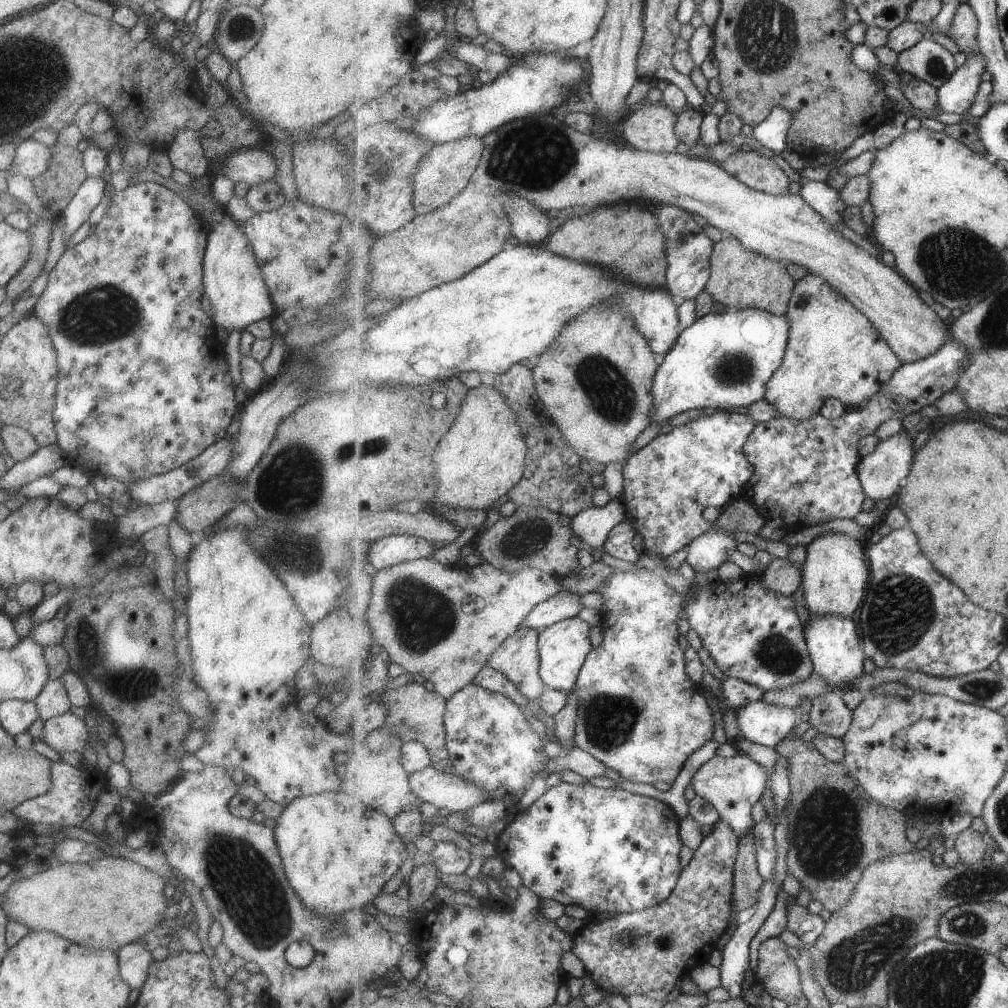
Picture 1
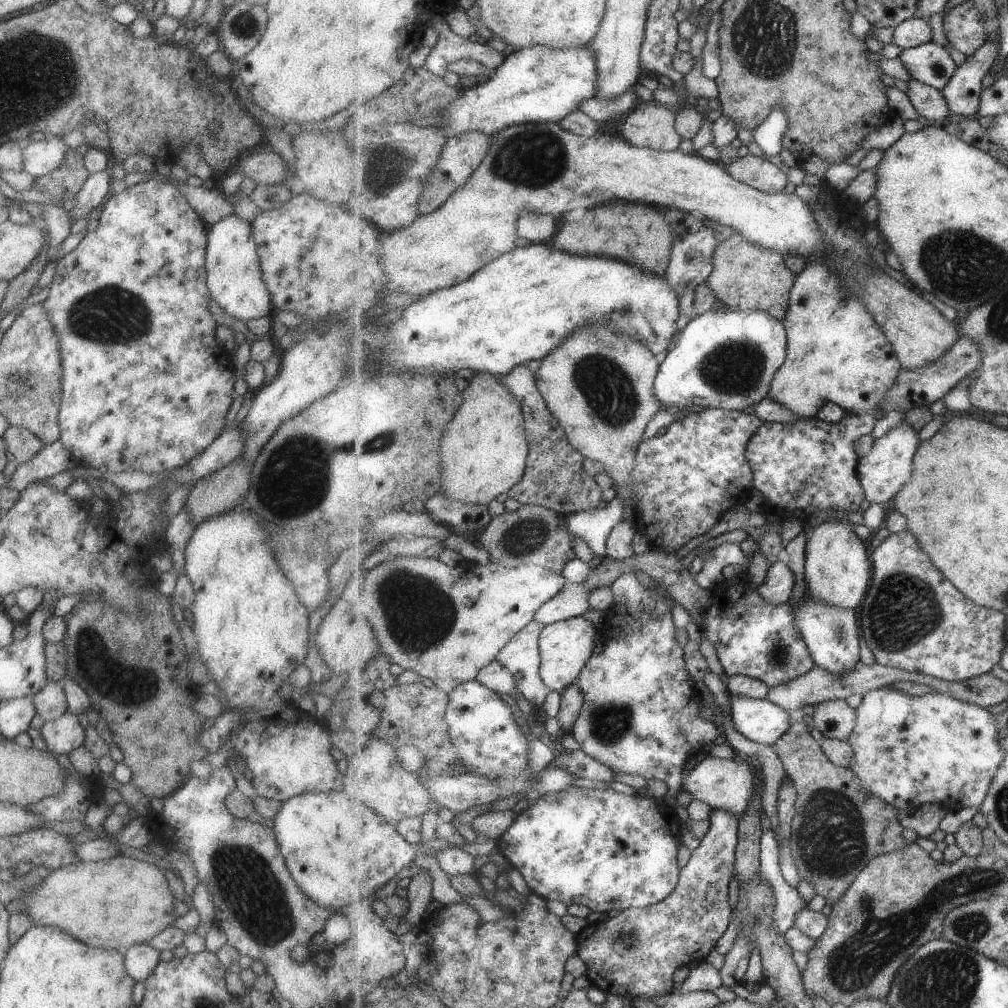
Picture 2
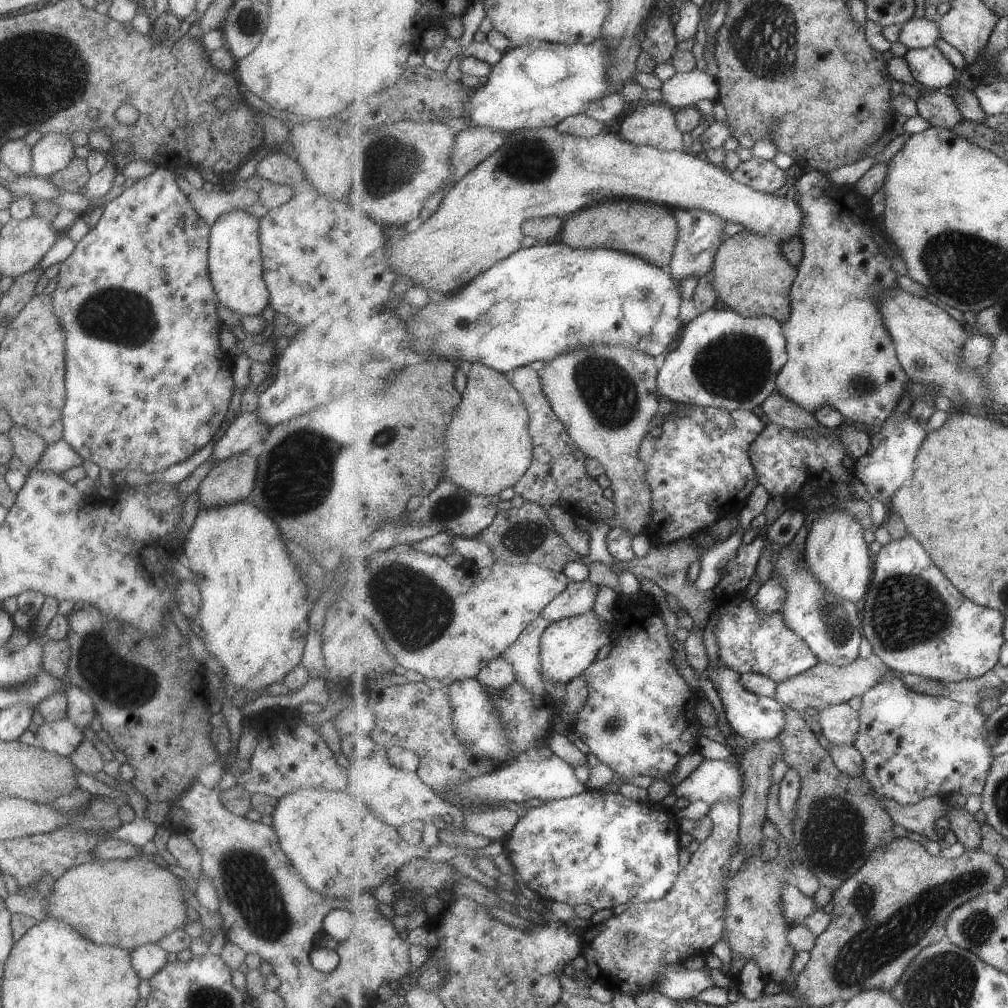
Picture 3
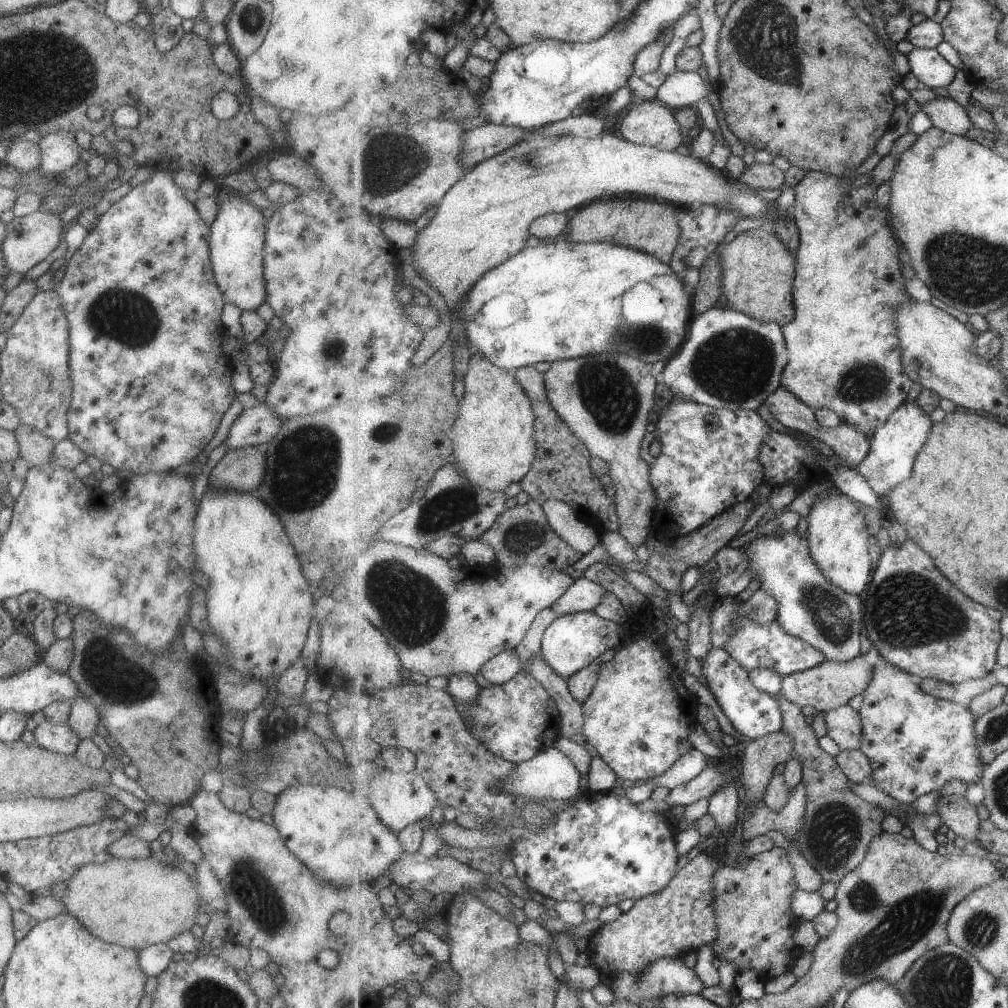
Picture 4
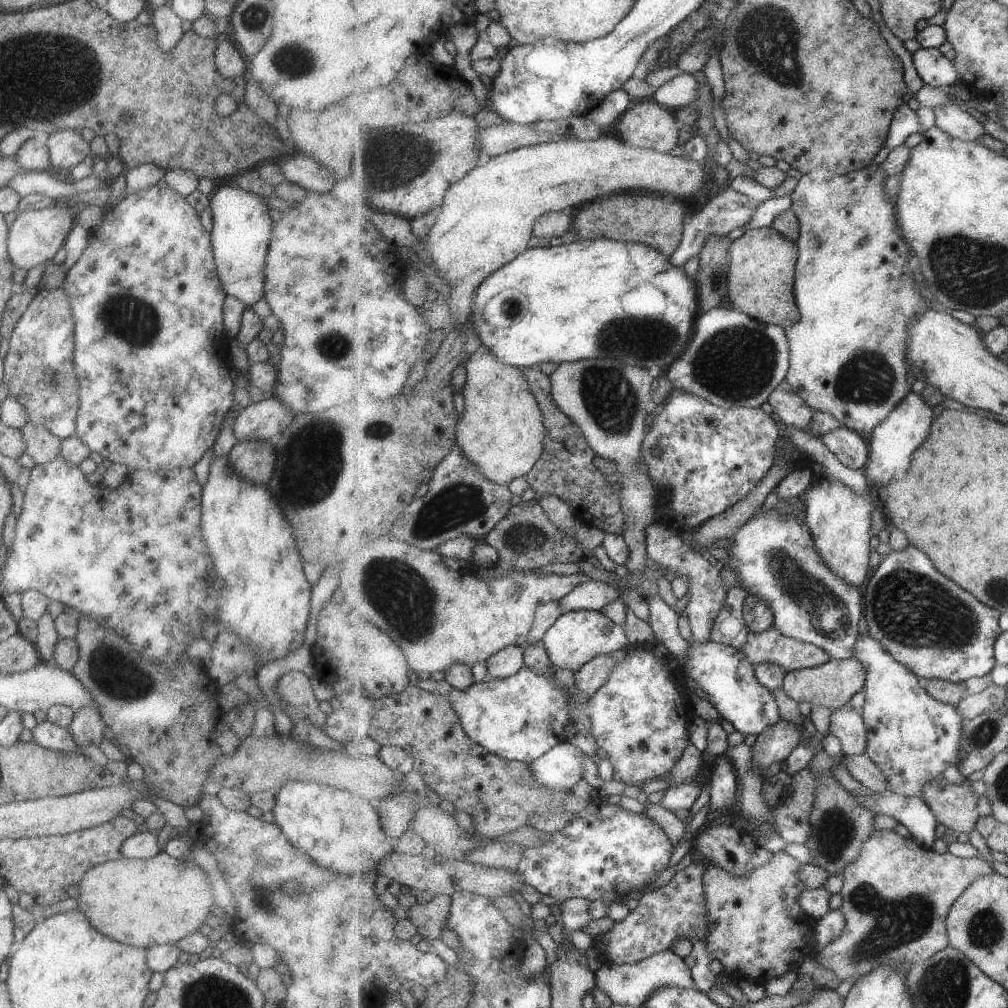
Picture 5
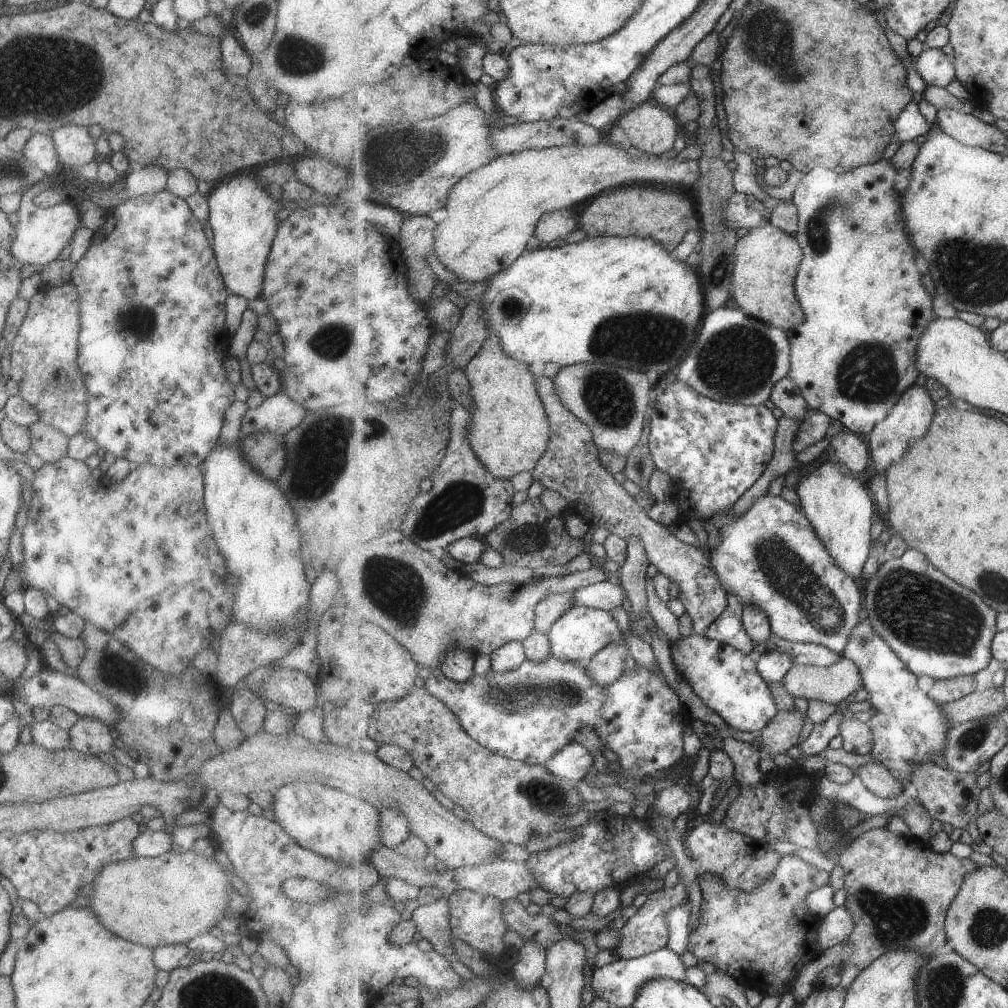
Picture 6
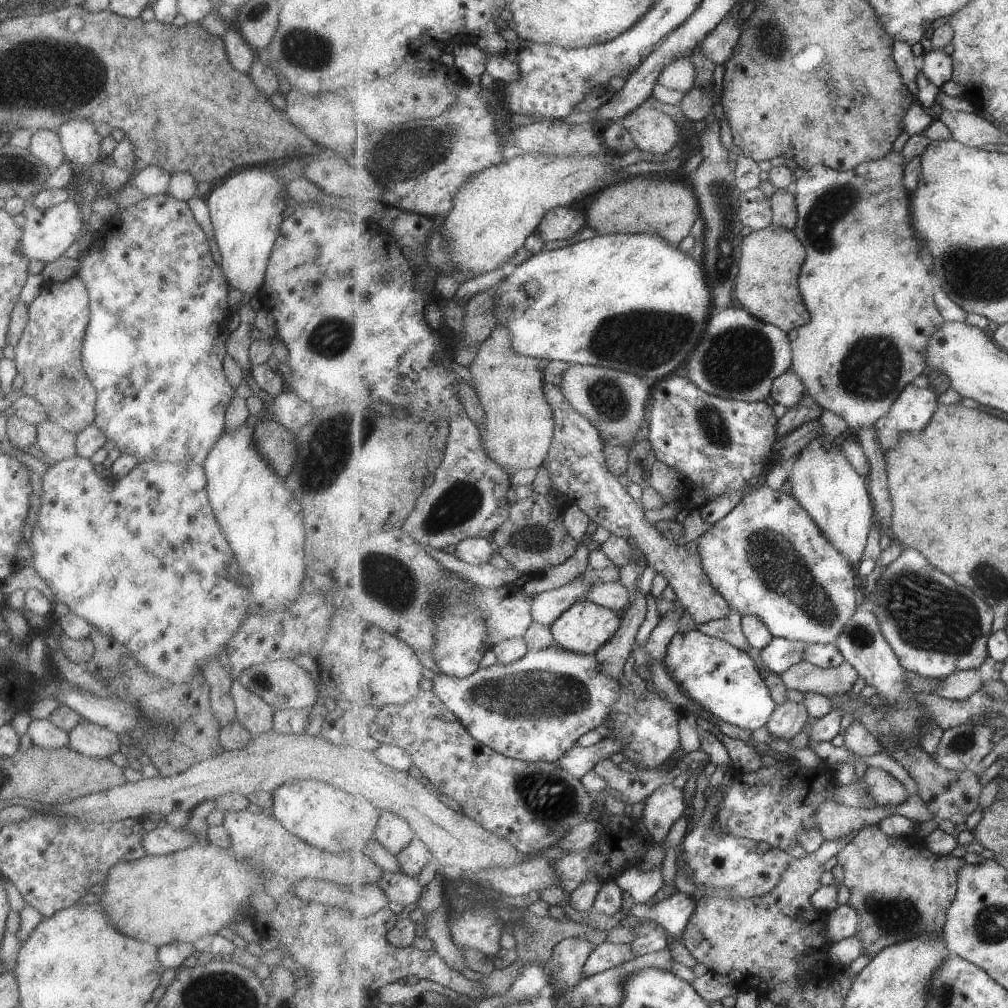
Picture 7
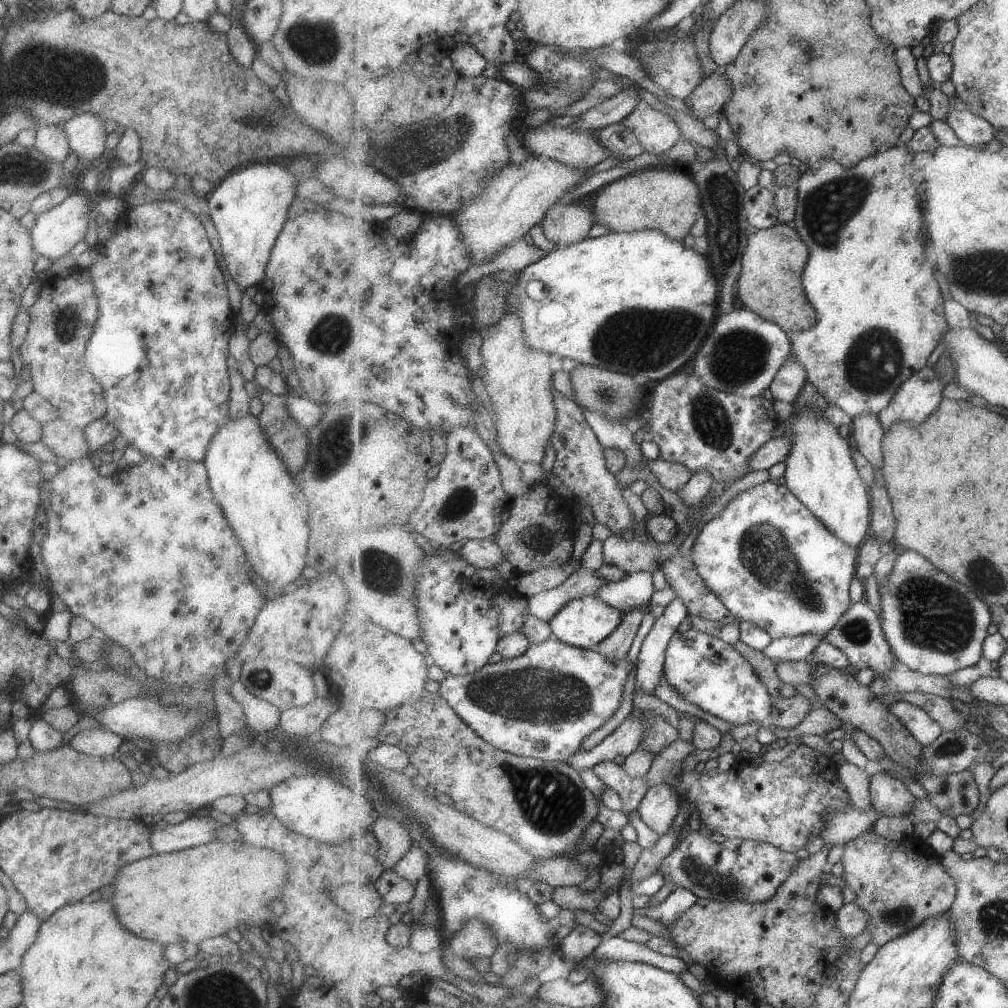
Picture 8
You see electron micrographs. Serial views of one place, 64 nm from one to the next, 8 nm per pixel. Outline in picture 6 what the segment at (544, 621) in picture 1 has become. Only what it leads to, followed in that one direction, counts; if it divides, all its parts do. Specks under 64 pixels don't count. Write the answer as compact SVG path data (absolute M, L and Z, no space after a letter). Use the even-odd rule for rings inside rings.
M607 579L577 589L575 596L573 596L573 602L577 606L589 606L613 611L616 607L621 608L623 600L627 598L628 593L623 584L614 584Z

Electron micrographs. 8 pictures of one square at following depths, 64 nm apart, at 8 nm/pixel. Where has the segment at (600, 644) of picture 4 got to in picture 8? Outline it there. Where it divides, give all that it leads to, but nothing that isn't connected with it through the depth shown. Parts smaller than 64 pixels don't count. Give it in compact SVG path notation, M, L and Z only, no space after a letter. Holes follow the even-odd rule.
M595 595L585 596L585 598L573 598L555 614L555 618L550 620L553 630L553 636L565 644L577 646L577 648L593 649L597 644L603 642L607 636L611 636L613 632L621 626L625 612L603 602L601 598Z

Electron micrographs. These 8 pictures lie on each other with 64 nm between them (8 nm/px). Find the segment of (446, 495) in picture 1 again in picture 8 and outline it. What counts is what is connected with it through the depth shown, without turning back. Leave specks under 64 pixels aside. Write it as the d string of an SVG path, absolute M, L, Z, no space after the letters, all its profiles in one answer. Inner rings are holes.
M508 312L497 324L491 328L478 328L483 344L480 350L484 359L482 380L486 393L493 402L493 421L497 426L497 444L503 450L505 456L513 458L520 464L525 462L535 462L541 464L547 452L547 444L555 432L557 422L557 406L555 404L556 393L553 388L553 354L541 352L541 350L531 350L525 344L523 336L523 320L519 312Z

